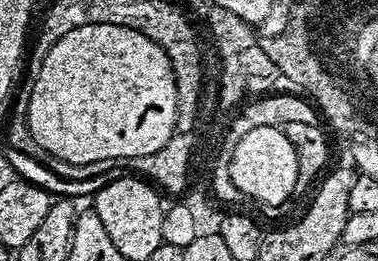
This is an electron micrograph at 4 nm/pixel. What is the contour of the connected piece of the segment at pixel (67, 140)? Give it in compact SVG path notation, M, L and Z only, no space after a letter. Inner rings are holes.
M82 25L64 37L46 53L46 57L39 64L40 72L36 75L36 84L32 87L32 95L28 100L28 128L42 145L42 149L51 151L54 157L59 159L71 159L73 161L85 161L84 159L127 159L133 161L140 159L151 151L162 149L163 143L170 141L172 134L176 132L176 78L172 72L170 61L166 53L157 43L150 41L142 33L138 33L124 25Z

